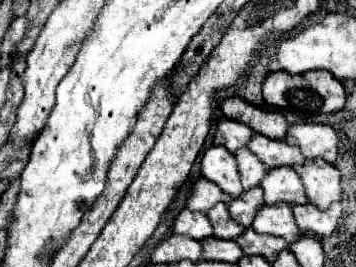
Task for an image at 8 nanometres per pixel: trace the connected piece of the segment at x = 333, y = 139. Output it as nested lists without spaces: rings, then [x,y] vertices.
[[[293,124],[285,138],[297,146],[305,158],[323,158],[335,164],[339,152],[339,136],[329,124]]]

